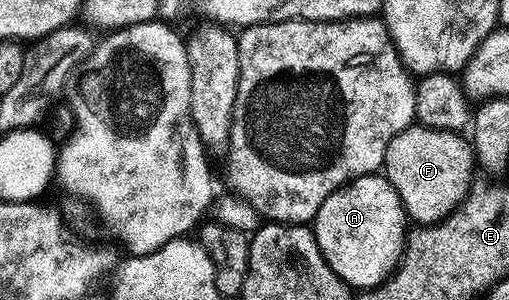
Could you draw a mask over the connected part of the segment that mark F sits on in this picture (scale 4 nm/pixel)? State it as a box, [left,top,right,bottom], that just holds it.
[382,125,476,225]

